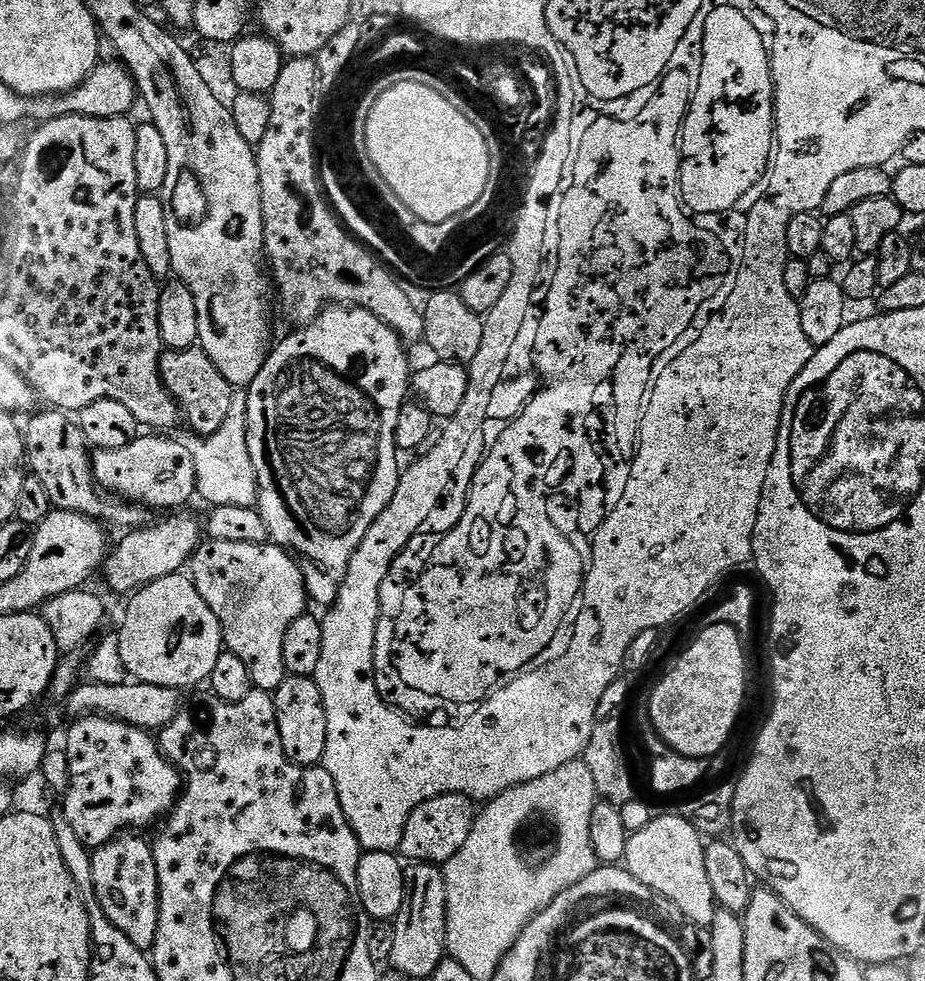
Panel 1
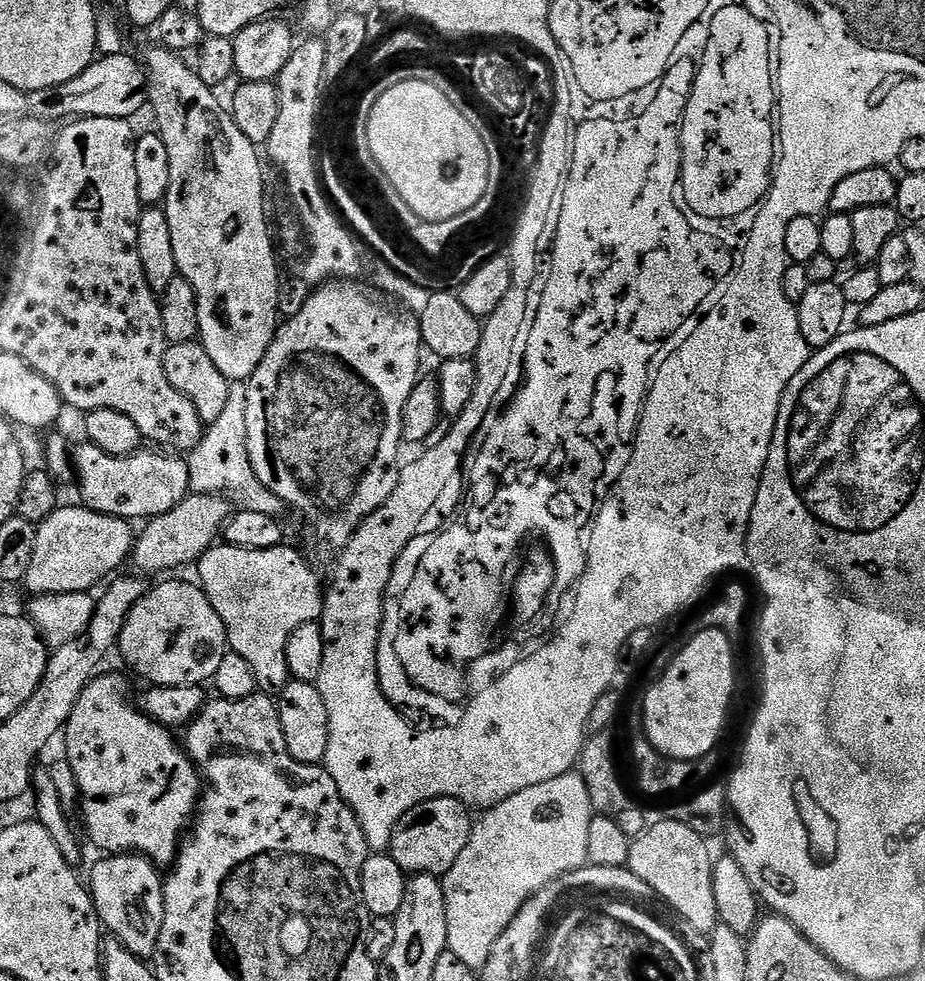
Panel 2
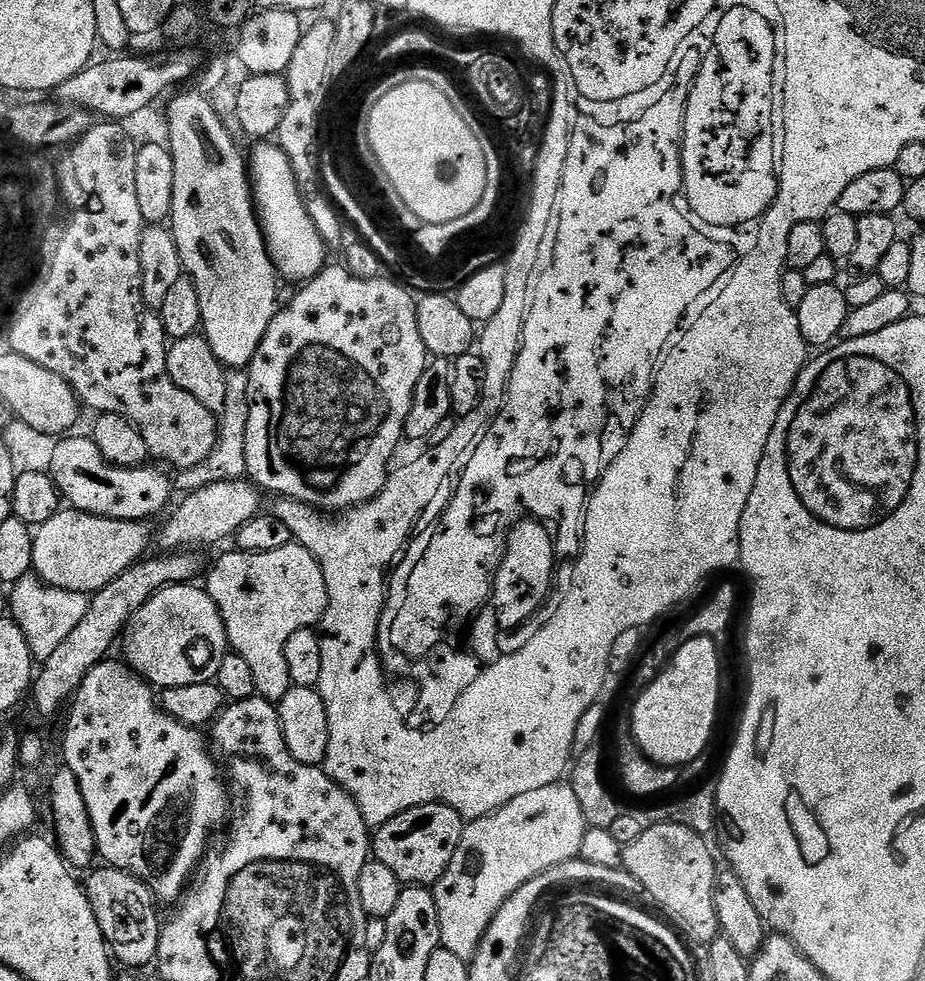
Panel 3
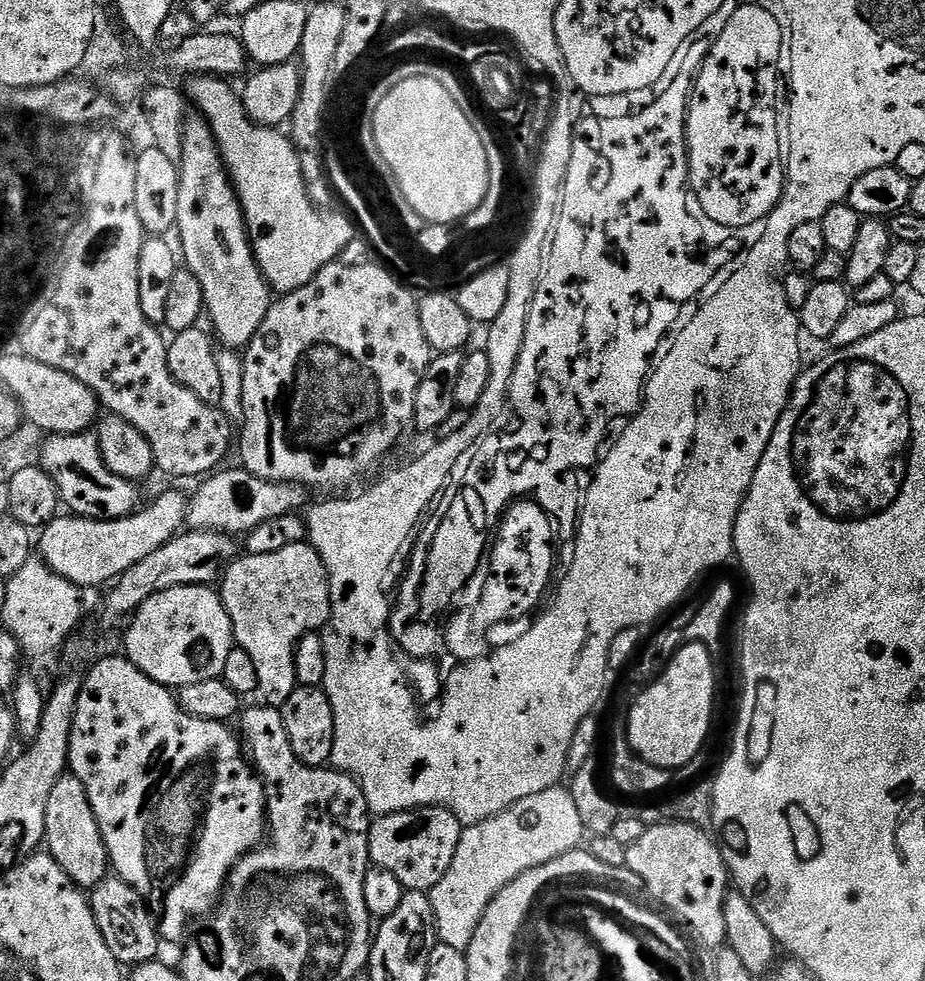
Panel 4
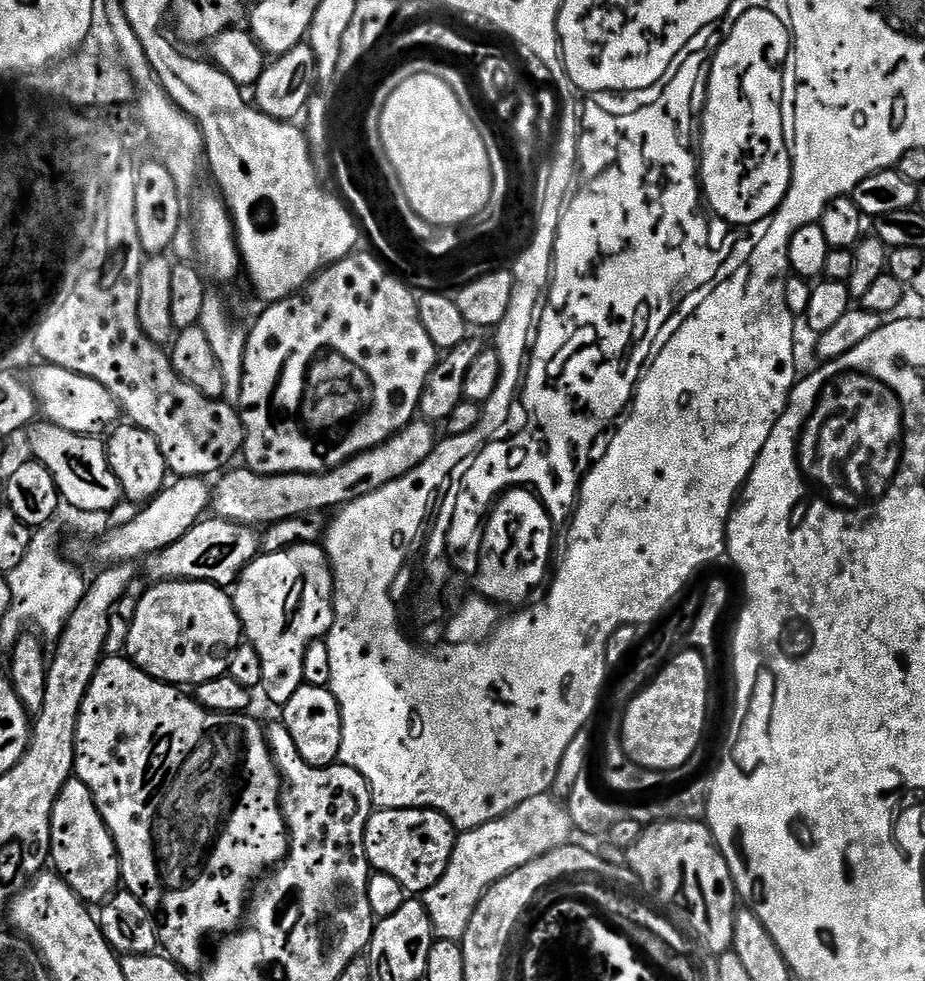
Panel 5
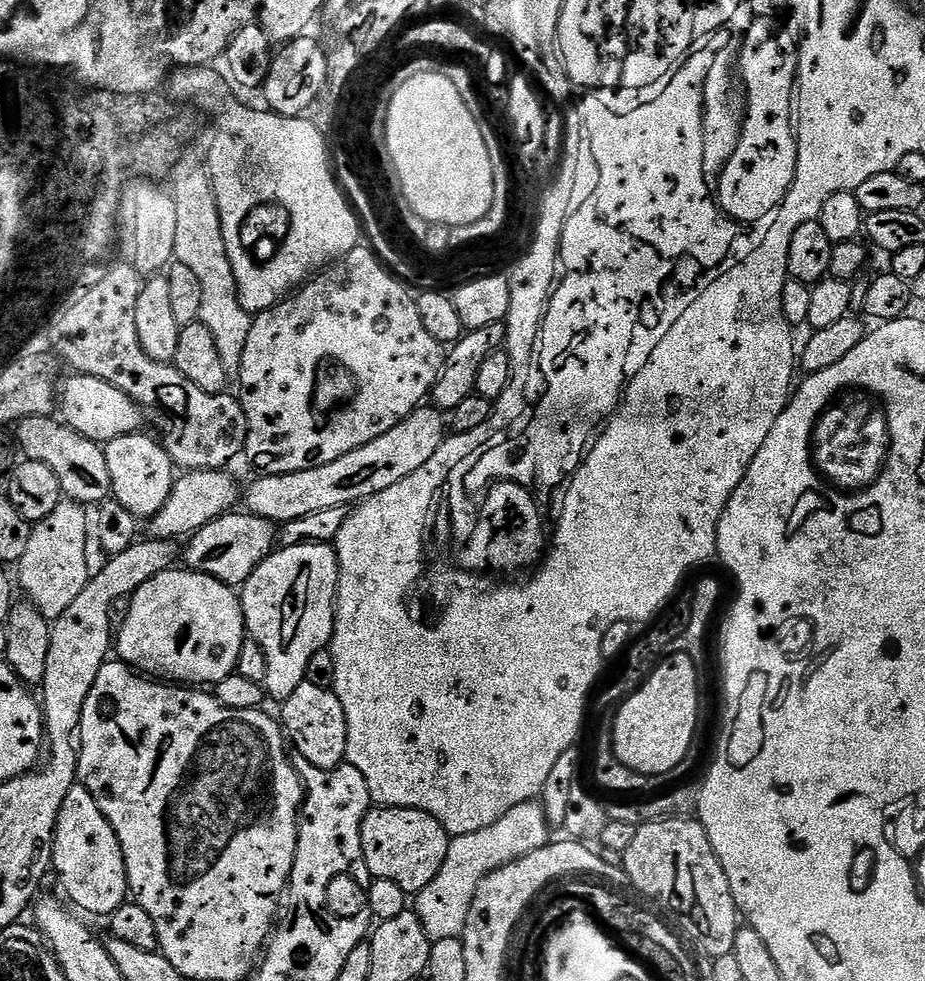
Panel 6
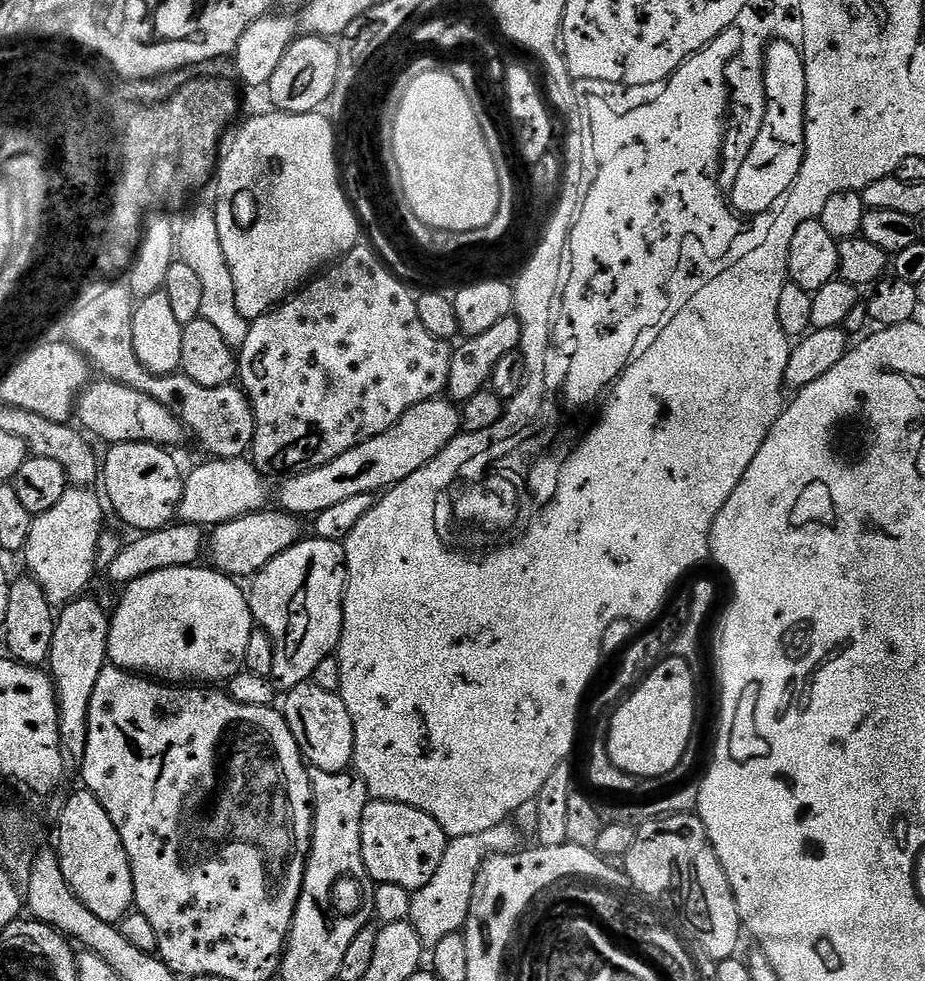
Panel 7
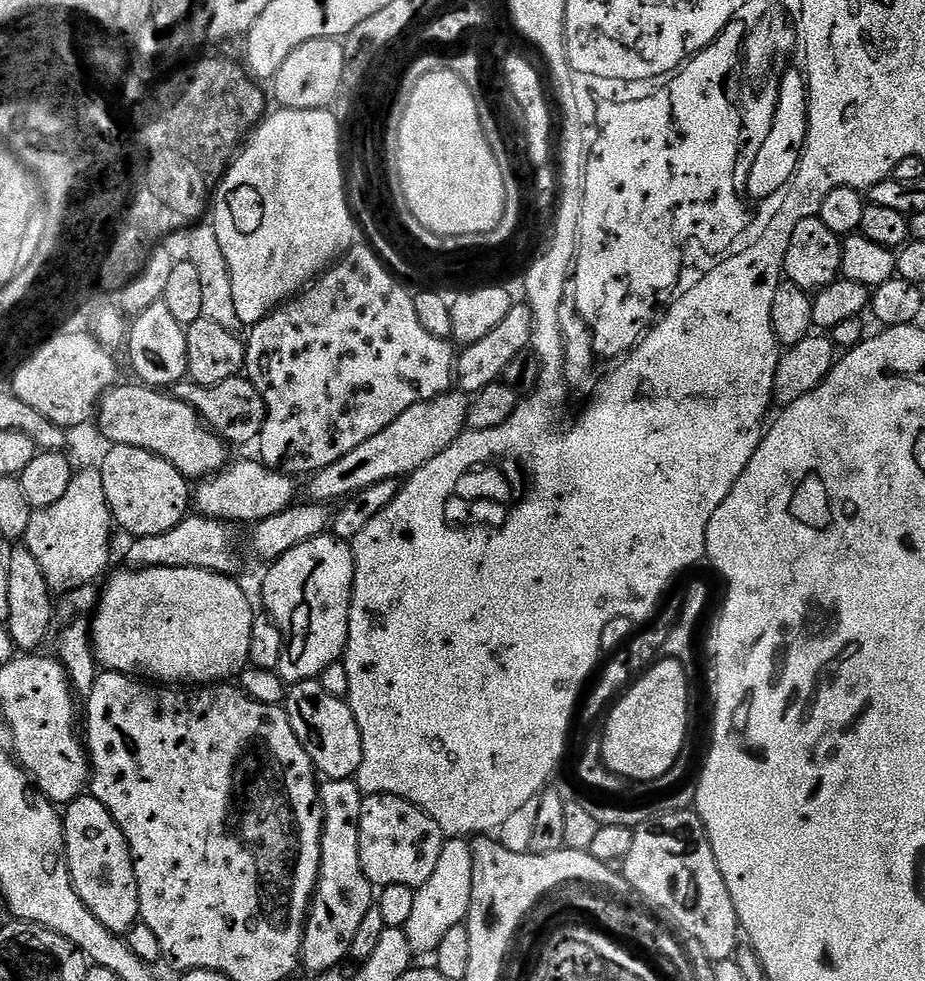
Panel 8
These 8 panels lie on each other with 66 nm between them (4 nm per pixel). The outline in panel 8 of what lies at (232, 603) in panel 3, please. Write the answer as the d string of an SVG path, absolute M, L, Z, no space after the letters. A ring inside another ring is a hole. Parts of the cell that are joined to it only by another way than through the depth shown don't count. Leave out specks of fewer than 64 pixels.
M331 534L310 538L310 542L302 542L302 546L294 546L294 550L271 561L269 568L272 569L264 576L263 611L272 617L278 630L282 630L284 649L278 669L280 676L288 686L303 680L317 679L326 666L341 663L344 649L348 646L348 619L356 577L352 545Z

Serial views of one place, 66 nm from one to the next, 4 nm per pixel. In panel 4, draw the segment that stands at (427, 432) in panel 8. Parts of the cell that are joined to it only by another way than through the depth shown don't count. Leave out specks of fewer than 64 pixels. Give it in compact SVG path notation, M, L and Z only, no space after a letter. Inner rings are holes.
M240 466L227 468L211 473L201 483L205 484L197 490L196 497L191 497L186 517L189 529L247 534L254 530L254 526L270 518L282 518L299 513L309 503L310 492L303 484L279 484L273 480L258 478Z

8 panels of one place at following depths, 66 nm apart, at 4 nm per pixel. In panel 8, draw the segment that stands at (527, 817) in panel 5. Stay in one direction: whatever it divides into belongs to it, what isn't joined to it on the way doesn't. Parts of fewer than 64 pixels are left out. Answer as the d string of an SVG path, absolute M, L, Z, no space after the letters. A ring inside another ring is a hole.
M464 838L445 839L442 846L442 858L438 858L438 867L434 869L434 874L422 885L415 889L414 911L410 914L410 922L404 924L403 930L406 938L410 942L413 953L428 952L435 953L438 942L442 942L442 937L449 930L454 930L454 926L464 924L468 919L468 907L470 906L470 894L472 893L472 846Z

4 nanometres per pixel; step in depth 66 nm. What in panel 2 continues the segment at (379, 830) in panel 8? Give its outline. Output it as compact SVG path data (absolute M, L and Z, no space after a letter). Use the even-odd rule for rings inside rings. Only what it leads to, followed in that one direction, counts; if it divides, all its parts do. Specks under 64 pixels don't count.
M434 798L414 806L392 828L392 837L386 849L387 855L398 862L405 874L442 878L458 862L458 854L466 850L474 823L473 813L467 804L454 798Z

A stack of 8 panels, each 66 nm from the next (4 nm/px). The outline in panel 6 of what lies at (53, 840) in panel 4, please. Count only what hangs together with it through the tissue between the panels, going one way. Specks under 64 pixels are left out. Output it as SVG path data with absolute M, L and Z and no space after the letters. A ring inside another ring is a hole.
M79 782L70 790L70 794L66 794L66 802L62 802L62 810L58 810L58 822L52 843L52 868L60 875L60 884L65 892L63 895L81 913L89 912L92 916L108 918L129 899L126 862L122 858L122 846L118 842L118 834L114 834L114 826L110 826L106 814L98 810L98 802L92 797L90 790L86 790Z

